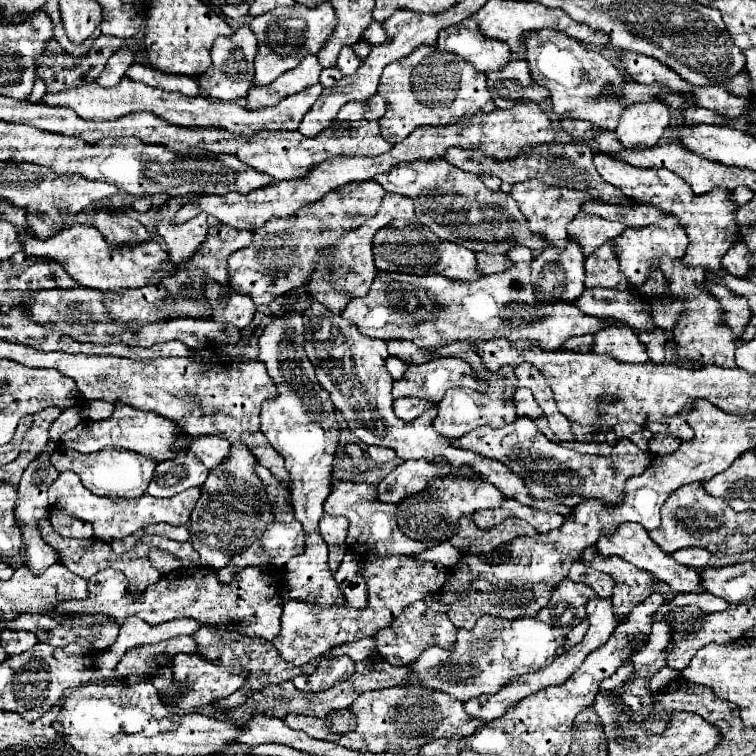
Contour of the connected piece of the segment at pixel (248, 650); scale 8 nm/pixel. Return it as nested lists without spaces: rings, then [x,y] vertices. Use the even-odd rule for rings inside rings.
[[[204,625],[198,631],[194,631],[192,637],[198,645],[198,655],[204,657],[206,661],[212,661],[212,663],[218,663],[218,665],[224,665],[224,667],[232,667],[232,669],[242,669],[242,671],[248,673],[244,685],[238,691],[234,691],[230,697],[218,699],[214,703],[222,711],[232,711],[232,709],[242,707],[242,703],[246,703],[246,699],[254,691],[260,691],[266,685],[288,681],[286,673],[300,675],[298,667],[294,669],[284,659],[278,659],[278,651],[274,651],[274,645],[272,643],[262,643],[262,639],[250,639],[246,635],[238,635],[234,631],[226,631],[226,629],[218,629],[218,627],[210,627],[210,625]]]

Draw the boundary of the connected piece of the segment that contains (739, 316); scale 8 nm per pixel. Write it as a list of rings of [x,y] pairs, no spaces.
[[[710,283],[706,287],[706,291],[710,295],[714,295],[716,299],[720,299],[724,314],[722,321],[732,329],[734,339],[742,339],[742,333],[744,333],[744,329],[752,317],[748,303],[746,303],[746,297],[732,295],[724,285],[718,285],[718,283]]]

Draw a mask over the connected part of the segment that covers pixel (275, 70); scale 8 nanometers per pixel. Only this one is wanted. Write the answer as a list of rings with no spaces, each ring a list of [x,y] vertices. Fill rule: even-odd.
[[[322,3],[318,7],[278,7],[264,15],[252,19],[250,29],[258,37],[258,55],[254,59],[256,67],[256,85],[268,85],[278,79],[282,73],[294,69],[306,55],[316,55],[326,41],[332,37],[336,27],[336,13],[330,3]]]

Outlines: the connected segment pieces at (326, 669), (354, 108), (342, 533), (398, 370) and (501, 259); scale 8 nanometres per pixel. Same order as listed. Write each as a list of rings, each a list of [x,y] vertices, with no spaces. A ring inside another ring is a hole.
[[[336,657],[336,659],[320,659],[316,673],[300,675],[292,683],[300,691],[326,691],[332,685],[348,679],[354,673],[354,661],[350,657]]]
[[[346,103],[346,107],[342,107],[342,111],[338,111],[330,129],[338,129],[340,123],[344,123],[344,121],[360,121],[364,117],[364,111],[366,111],[366,103]]]
[[[328,513],[322,517],[320,521],[320,533],[326,539],[328,547],[332,549],[332,563],[330,569],[336,571],[342,563],[344,551],[340,547],[344,547],[346,543],[346,533],[348,533],[348,519],[346,517],[328,517]]]
[[[388,357],[388,361],[386,361],[386,365],[388,365],[388,373],[392,375],[392,379],[402,379],[402,375],[404,375],[404,371],[406,371],[406,363],[402,361],[402,359],[398,359],[398,357]]]
[[[476,253],[476,267],[482,275],[492,275],[506,271],[510,267],[510,261],[504,255],[490,255],[490,253]]]

